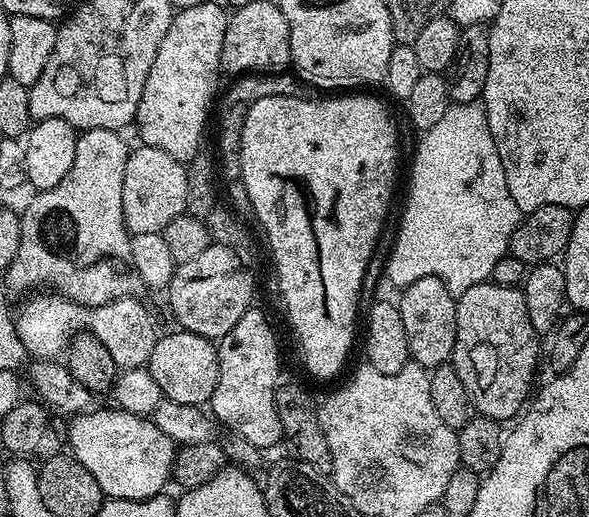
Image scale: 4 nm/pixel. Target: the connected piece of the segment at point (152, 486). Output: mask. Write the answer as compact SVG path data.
M116 407L110 409L98 408L91 413L78 413L69 424L69 445L72 456L77 458L91 475L95 475L95 483L99 483L102 494L106 498L118 501L146 501L149 497L156 497L168 481L171 481L173 458L175 456L175 442L149 417L136 417L125 413Z

